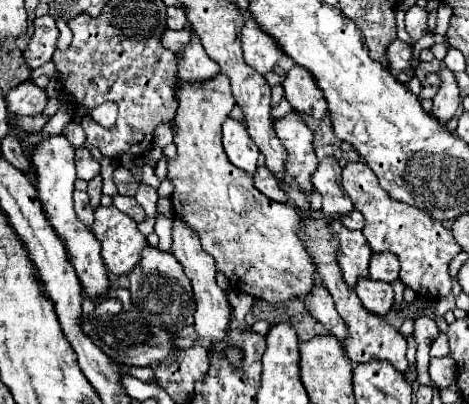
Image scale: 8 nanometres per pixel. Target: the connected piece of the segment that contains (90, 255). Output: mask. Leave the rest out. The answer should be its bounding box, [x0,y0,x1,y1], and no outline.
[31,134,109,302]

